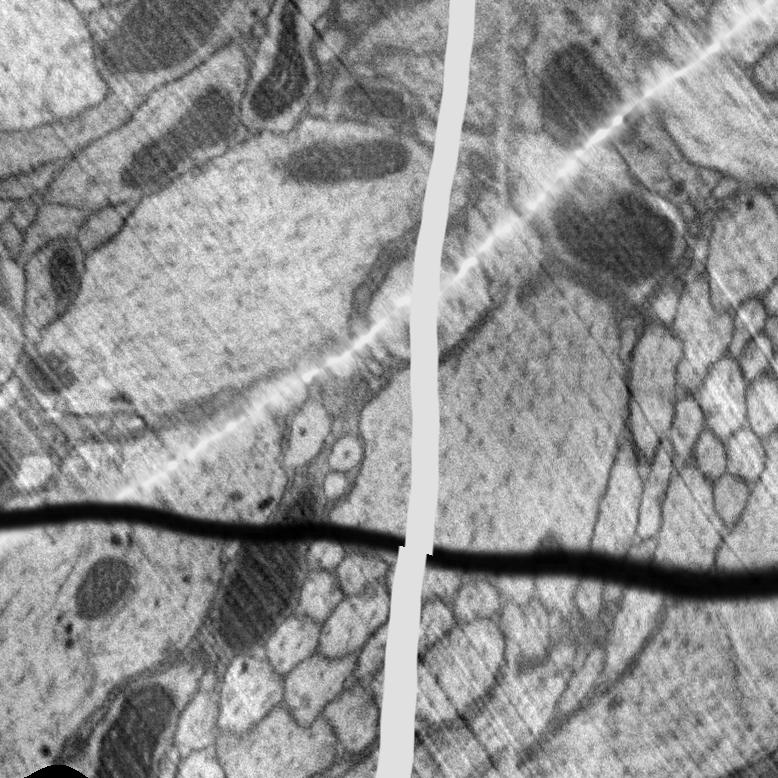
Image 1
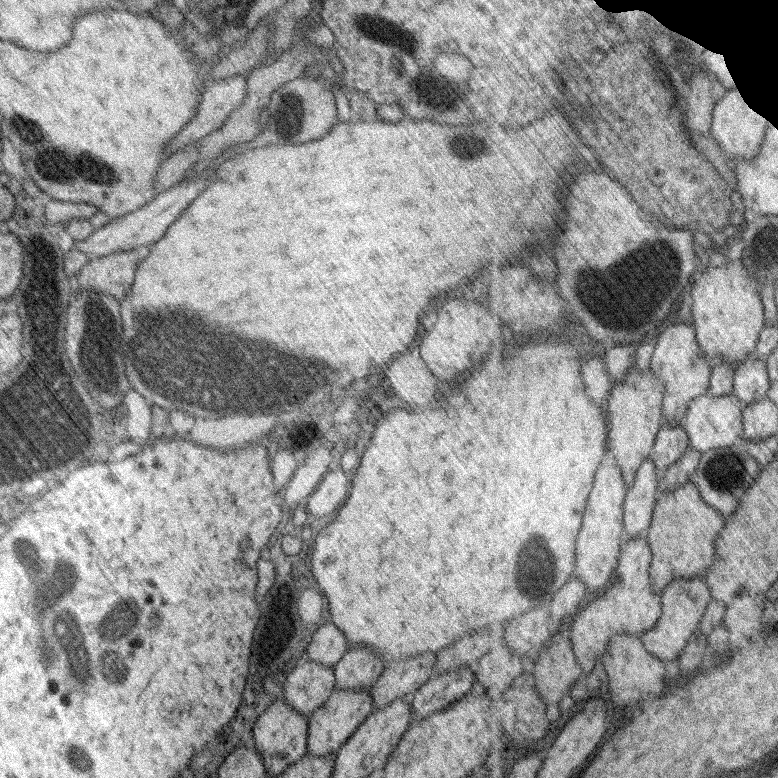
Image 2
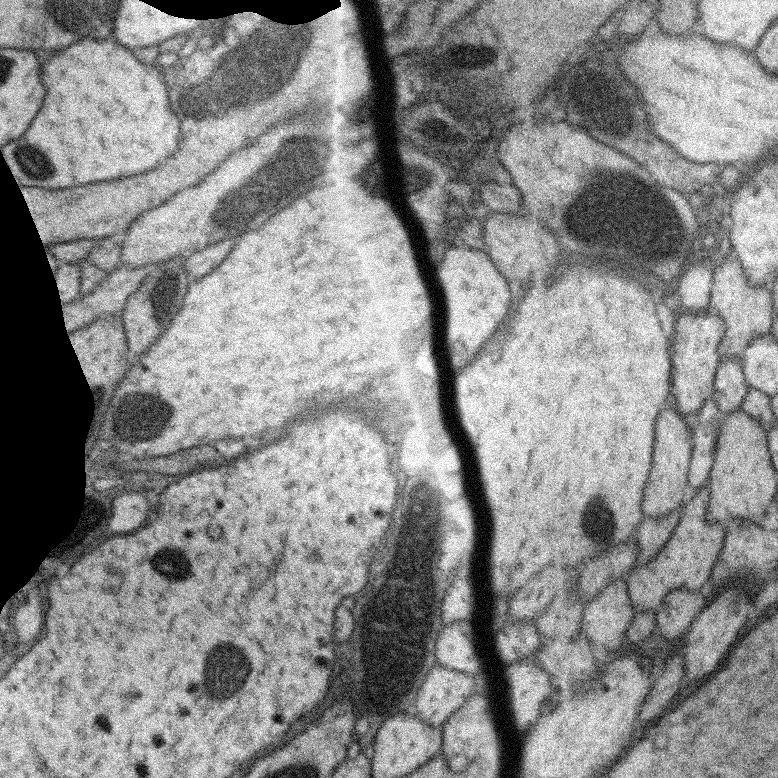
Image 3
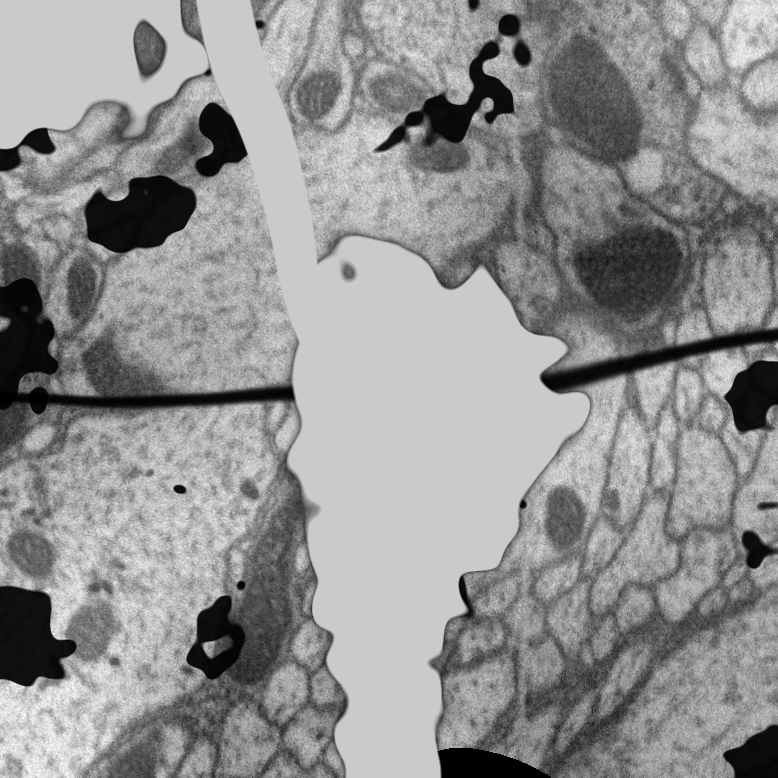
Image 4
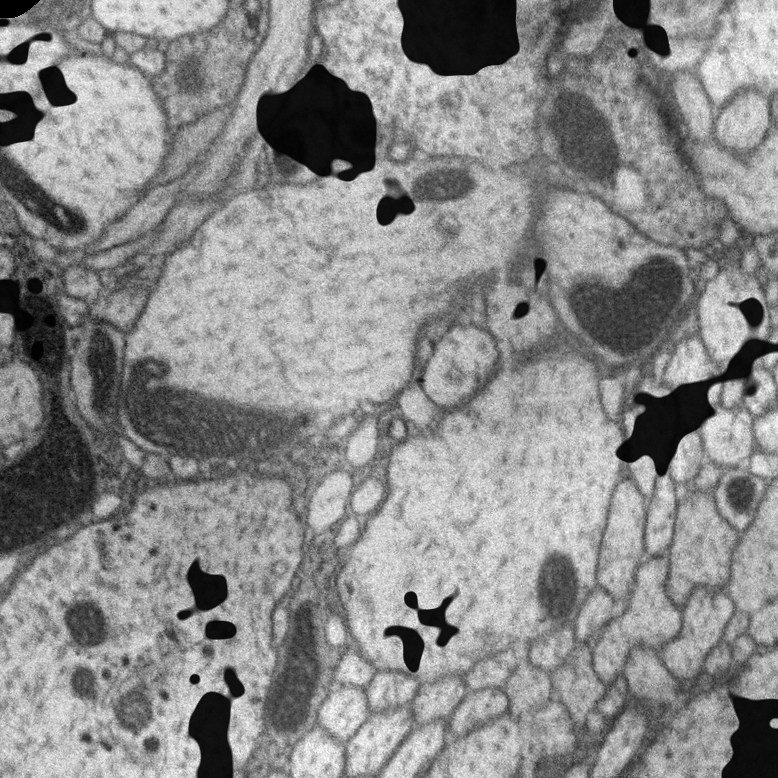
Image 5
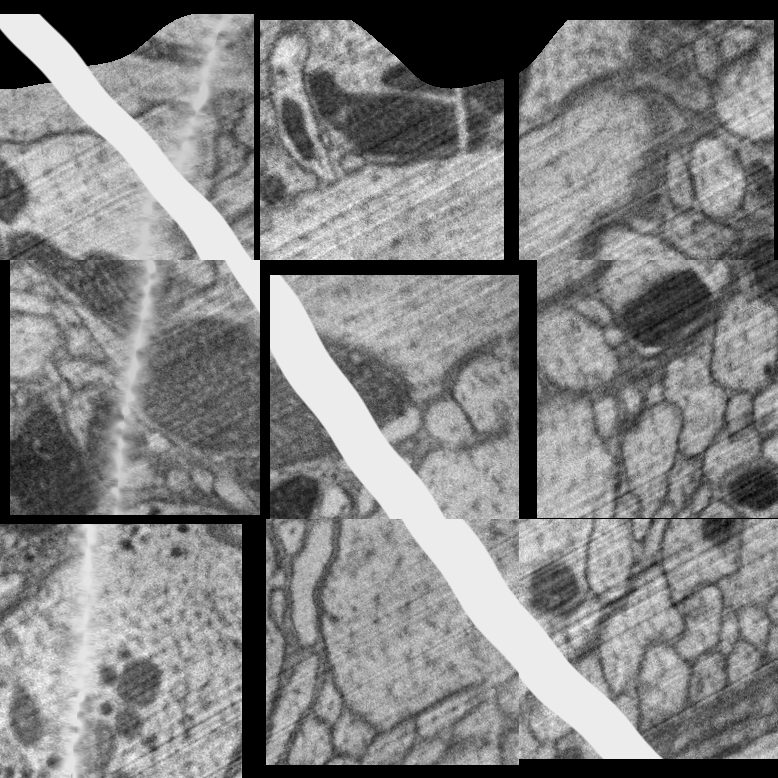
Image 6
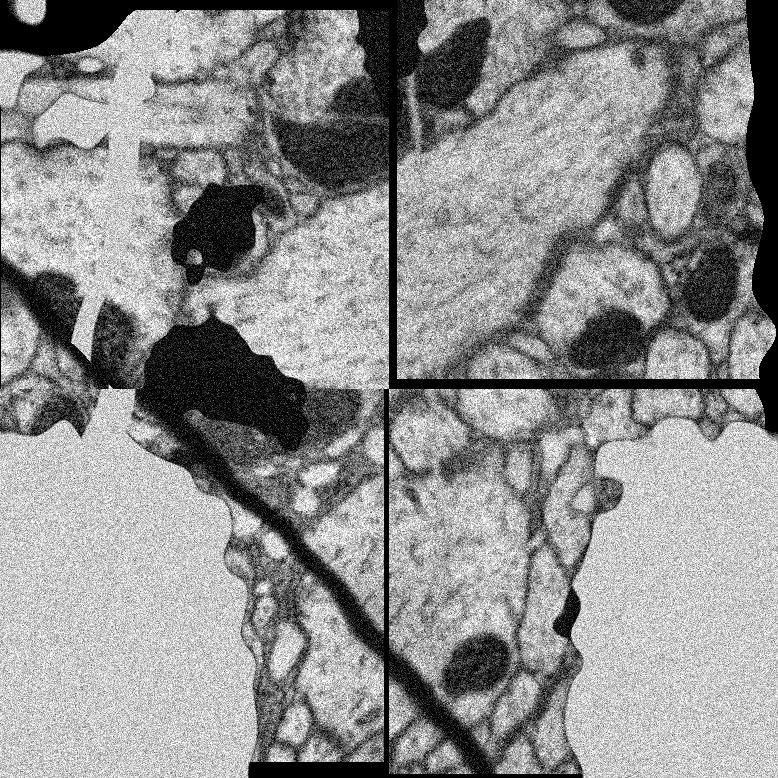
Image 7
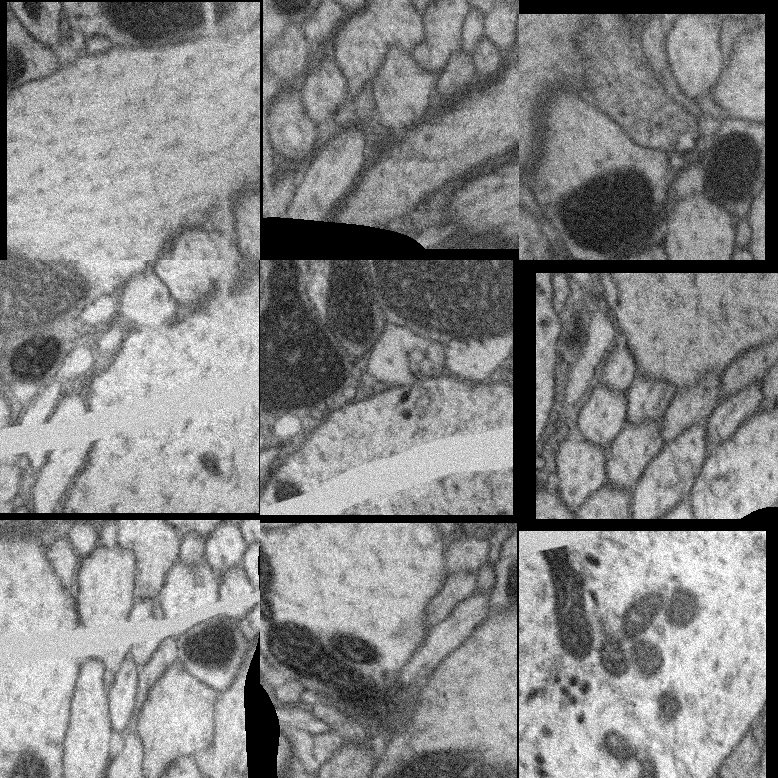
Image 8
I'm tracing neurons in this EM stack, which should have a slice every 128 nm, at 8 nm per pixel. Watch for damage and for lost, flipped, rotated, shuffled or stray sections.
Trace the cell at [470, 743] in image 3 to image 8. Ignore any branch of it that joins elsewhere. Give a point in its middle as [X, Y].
[602, 513]

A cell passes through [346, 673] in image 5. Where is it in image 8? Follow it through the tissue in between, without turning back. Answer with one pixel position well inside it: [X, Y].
[621, 368]

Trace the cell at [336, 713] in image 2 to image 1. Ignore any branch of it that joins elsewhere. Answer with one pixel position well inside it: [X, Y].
[356, 618]

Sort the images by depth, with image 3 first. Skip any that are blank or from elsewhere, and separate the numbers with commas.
3, 1, 4, 5, 2, 8, 6, 7

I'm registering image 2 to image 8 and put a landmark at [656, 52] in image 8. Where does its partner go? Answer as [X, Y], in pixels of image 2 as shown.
[701, 138]

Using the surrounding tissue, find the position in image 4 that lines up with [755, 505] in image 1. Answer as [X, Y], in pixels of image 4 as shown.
[763, 442]

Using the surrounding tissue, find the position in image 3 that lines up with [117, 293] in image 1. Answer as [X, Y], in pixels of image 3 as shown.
[223, 331]

